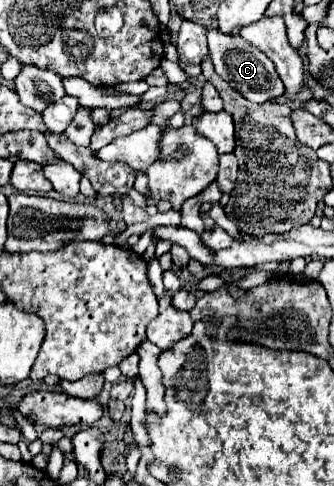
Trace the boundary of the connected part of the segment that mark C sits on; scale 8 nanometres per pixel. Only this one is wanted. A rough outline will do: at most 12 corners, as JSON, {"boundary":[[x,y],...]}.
{"boundary":[[207,28],[215,72],[261,104],[285,92],[273,62]]}

